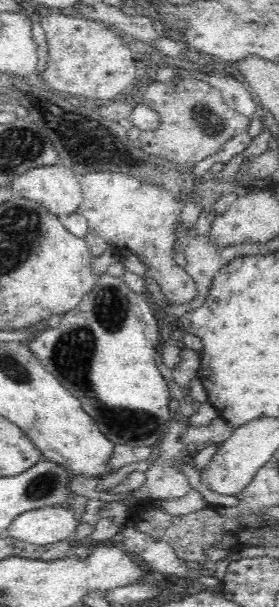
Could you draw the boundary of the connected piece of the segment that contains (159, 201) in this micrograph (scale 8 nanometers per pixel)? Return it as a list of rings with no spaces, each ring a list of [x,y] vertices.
[[[113,171],[90,172],[78,183],[84,199],[77,212],[88,222],[88,232],[103,237],[117,251],[137,255],[148,265],[146,272],[156,280],[169,303],[183,305],[197,298],[197,284],[186,269],[173,260],[173,250],[177,248],[177,223],[182,212],[173,193],[161,185]]]

